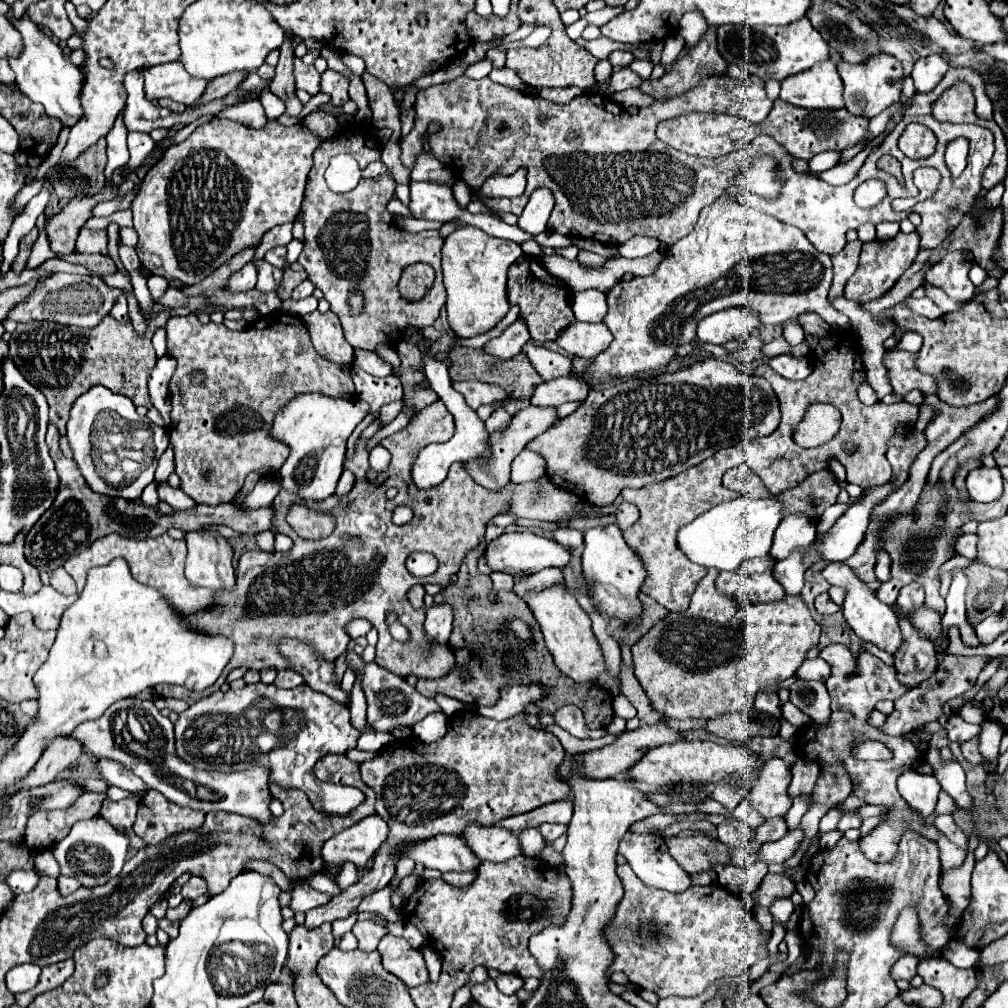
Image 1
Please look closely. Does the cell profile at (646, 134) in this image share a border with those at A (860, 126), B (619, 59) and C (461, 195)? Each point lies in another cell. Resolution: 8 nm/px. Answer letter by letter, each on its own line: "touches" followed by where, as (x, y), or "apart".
A: touches (783, 146)
B: apart
C: touches (465, 184)

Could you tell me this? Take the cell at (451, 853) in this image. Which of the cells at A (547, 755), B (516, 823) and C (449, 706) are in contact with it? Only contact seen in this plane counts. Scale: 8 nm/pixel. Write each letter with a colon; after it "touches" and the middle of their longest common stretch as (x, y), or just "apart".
A: touches (428, 838)
B: apart
C: apart

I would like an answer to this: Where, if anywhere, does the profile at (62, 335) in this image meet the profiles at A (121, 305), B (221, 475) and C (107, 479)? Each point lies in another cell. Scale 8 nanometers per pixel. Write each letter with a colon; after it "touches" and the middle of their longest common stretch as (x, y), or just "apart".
A: touches (117, 320)
B: touches (176, 315)
C: touches (88, 390)

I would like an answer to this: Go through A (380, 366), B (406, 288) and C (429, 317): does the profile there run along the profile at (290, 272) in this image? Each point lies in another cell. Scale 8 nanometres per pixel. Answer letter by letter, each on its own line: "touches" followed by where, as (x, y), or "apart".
A: apart
B: apart
C: touches (303, 268)

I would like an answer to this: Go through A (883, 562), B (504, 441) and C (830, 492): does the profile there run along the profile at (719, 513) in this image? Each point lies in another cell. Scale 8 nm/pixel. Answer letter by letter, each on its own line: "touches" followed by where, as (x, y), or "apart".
A: apart
B: apart
C: touches (784, 505)

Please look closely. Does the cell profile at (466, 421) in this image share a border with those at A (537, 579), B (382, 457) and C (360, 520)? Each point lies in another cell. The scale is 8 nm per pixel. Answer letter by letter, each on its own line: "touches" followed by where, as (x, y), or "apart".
A: apart
B: apart
C: touches (436, 442)

